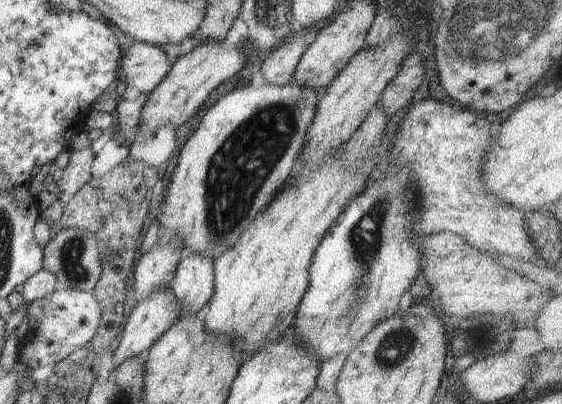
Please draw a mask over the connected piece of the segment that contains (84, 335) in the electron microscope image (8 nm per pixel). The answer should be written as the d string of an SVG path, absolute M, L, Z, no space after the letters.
M61 286L50 296L35 299L31 302L28 318L29 330L17 345L16 361L31 368L45 367L48 363L55 363L68 356L71 351L83 349L85 345L91 344L97 336L97 329L101 321L100 314L102 313L98 302L94 298L95 295L91 292Z

